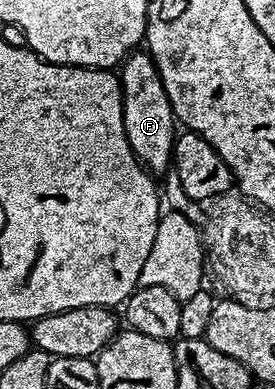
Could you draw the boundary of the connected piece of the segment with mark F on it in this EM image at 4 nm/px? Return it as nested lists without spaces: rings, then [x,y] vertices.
[[[137,49],[120,64],[118,78],[120,80],[120,91],[124,94],[122,121],[126,129],[126,141],[130,141],[130,149],[135,153],[139,163],[144,166],[145,171],[156,177],[163,176],[172,166],[172,150],[178,134],[178,124],[176,114],[172,112],[170,97],[166,97],[166,89],[162,85],[162,77],[147,50]]]

